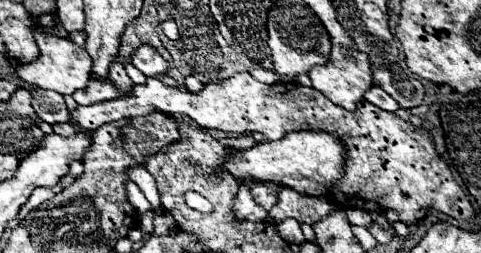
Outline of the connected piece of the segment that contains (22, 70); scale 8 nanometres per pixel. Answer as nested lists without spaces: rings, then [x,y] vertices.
[[[35,30],[35,40],[37,46],[41,50],[41,54],[29,62],[29,64],[21,64],[17,66],[17,74],[21,80],[29,82],[35,88],[43,88],[43,90],[57,90],[59,94],[73,94],[75,90],[83,88],[89,78],[91,78],[91,66],[93,60],[89,58],[89,54],[85,54],[83,46],[77,46],[75,42],[71,42],[69,38],[61,38],[61,36],[53,36],[49,32],[41,32]]]

